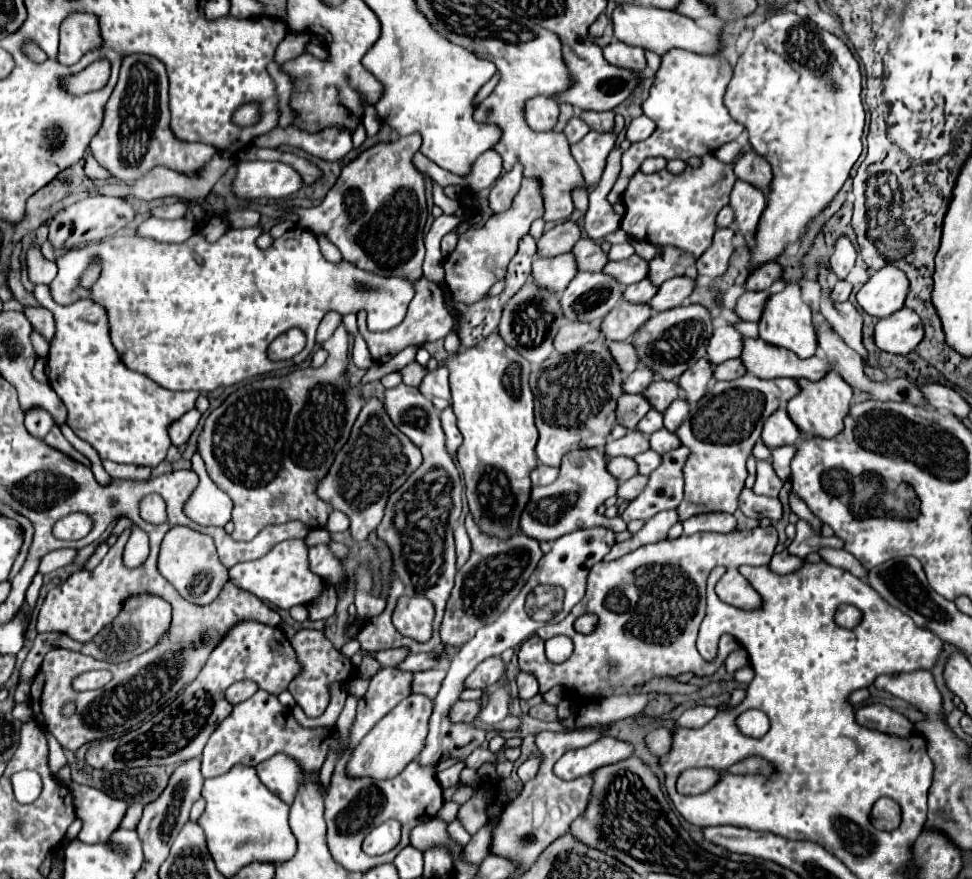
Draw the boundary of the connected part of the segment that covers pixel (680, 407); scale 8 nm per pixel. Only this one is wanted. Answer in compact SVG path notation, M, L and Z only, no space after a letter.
M678 399L674 401L674 405L670 405L670 409L664 411L664 417L666 417L664 427L668 431L676 431L688 415L690 415L690 403L686 399Z

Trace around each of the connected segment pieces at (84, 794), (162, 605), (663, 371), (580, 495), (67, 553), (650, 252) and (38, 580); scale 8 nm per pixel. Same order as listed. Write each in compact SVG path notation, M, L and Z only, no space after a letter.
M70 783L76 815L82 819L82 831L78 839L82 843L108 843L110 835L120 827L128 811L128 801L114 799L94 787Z
M138 593L138 595L130 595L124 599L124 607L120 611L120 615L110 623L108 629L100 631L92 641L78 643L74 639L68 639L68 645L62 645L62 647L70 649L70 651L80 651L80 653L90 655L100 661L122 663L122 661L128 661L128 659L144 653L146 649L154 647L158 637L162 633L166 633L168 625L170 625L170 603L166 603L162 597L156 597L152 593Z
M704 305L674 307L668 311L654 313L638 333L632 337L632 345L638 349L640 363L654 369L662 379L676 381L694 361L706 355L706 345L712 337L712 317Z
M578 449L566 453L560 465L560 477L552 485L534 487L522 513L522 533L536 541L556 541L558 537L588 529L612 527L614 521L598 515L598 507L618 491L618 479L608 471L608 457L602 449Z
M56 549L56 551L50 551L42 557L40 561L40 573L42 575L48 575L52 573L54 569L60 569L64 565L68 565L72 559L74 559L76 551L74 549Z
M628 236L628 241L634 247L635 253L648 262L659 254L659 250L647 241L638 241L631 236Z
M36 573L32 585L30 585L28 591L26 591L26 603L28 603L28 605L36 605L36 599L38 599L38 591L40 591L40 587L42 587L42 575Z

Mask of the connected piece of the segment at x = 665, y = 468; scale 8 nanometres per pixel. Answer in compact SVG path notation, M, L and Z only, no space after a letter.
M686 447L664 453L662 465L650 473L650 485L622 511L622 519L650 519L658 511L676 509L684 499L682 467L688 455L690 449Z

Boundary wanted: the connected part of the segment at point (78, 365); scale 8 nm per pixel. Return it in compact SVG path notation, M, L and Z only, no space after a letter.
M36 285L34 297L42 307L52 311L54 321L56 321L56 335L54 335L54 343L50 343L46 375L48 375L48 383L52 385L52 389L58 393L58 397L68 409L66 423L72 427L72 431L80 439L90 443L98 451L100 459L108 459L114 463L148 465L148 467L156 467L160 461L164 461L168 447L172 445L166 431L168 425L178 421L190 409L194 409L194 403L200 393L198 391L168 391L160 387L158 383L154 383L144 373L136 373L128 369L110 341L110 323L108 323L106 309L94 303L92 299L84 297L70 305L60 305L52 299L48 285Z

